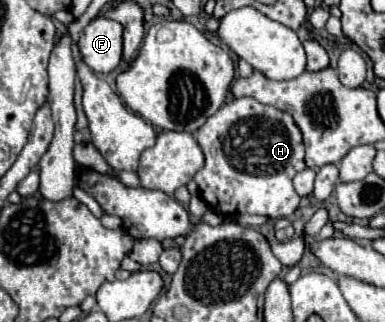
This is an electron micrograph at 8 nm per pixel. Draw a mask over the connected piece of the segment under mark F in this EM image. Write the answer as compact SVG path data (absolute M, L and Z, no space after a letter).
M94 18L78 36L78 50L90 70L112 72L122 60L122 26L108 18Z

